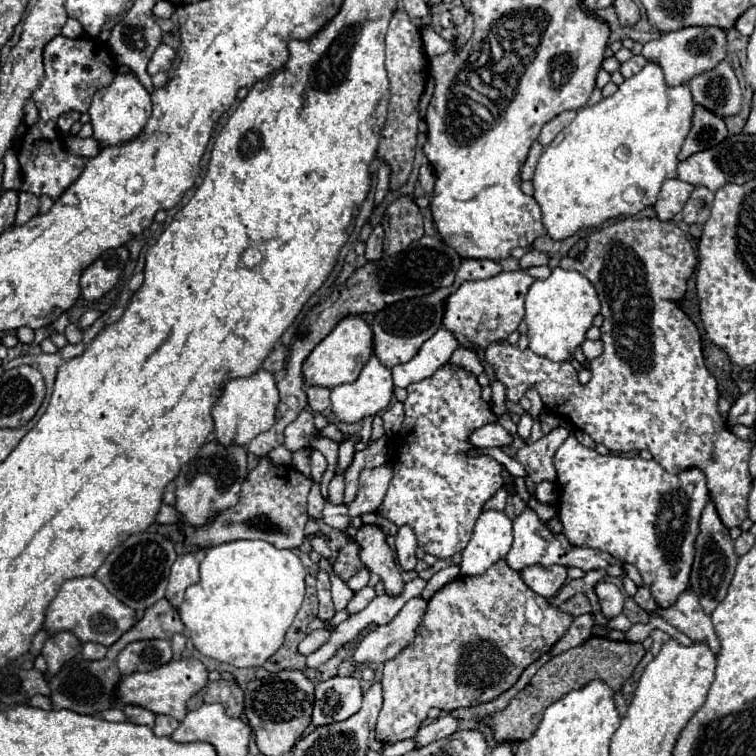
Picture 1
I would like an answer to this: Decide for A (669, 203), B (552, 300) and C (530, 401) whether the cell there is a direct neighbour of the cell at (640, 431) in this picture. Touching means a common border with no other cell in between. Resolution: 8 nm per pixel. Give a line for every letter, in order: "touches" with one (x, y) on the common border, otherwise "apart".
A: touches (663, 220)
B: touches (587, 280)
C: touches (536, 391)

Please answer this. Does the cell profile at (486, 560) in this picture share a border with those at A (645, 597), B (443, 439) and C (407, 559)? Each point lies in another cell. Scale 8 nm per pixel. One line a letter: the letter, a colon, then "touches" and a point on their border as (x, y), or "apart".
A: apart
B: touches (472, 532)
C: apart

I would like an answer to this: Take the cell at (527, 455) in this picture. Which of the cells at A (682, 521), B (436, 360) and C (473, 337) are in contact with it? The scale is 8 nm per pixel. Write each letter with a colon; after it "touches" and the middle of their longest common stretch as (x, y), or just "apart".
A: touches (553, 457)
B: apart
C: apart

